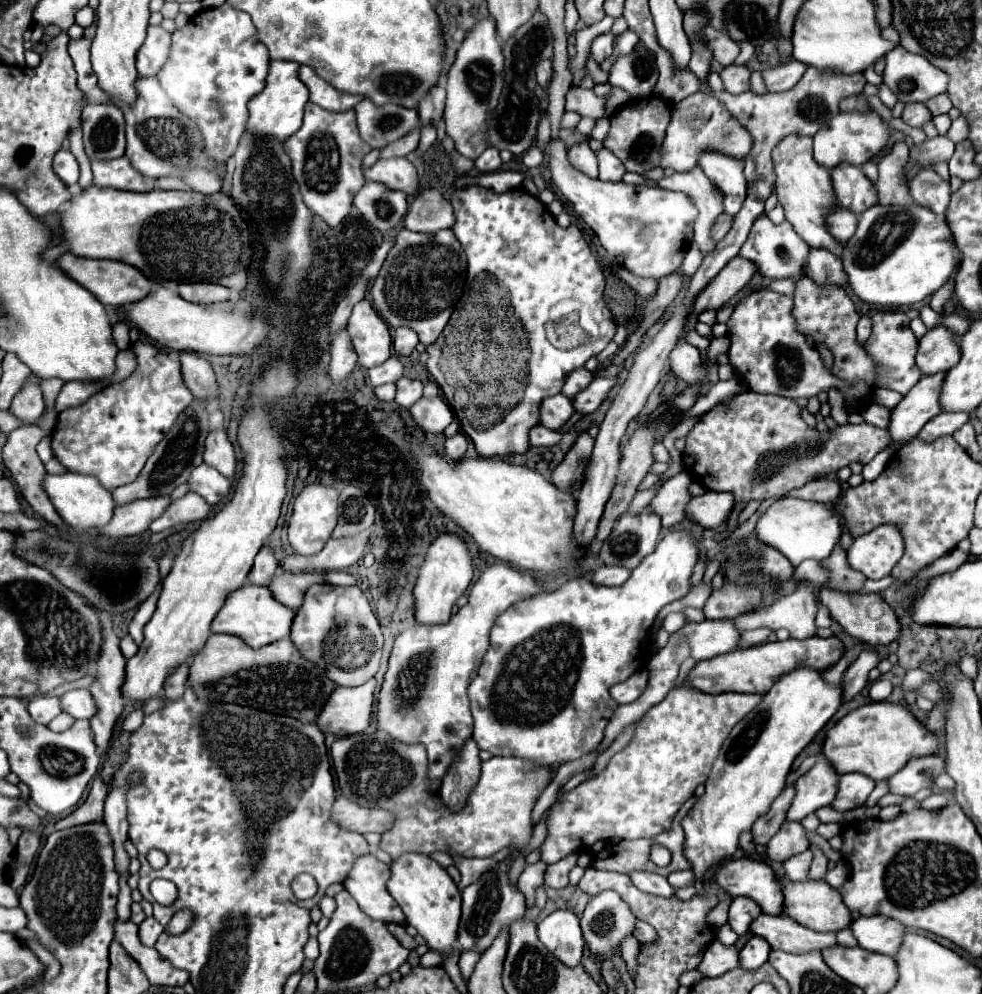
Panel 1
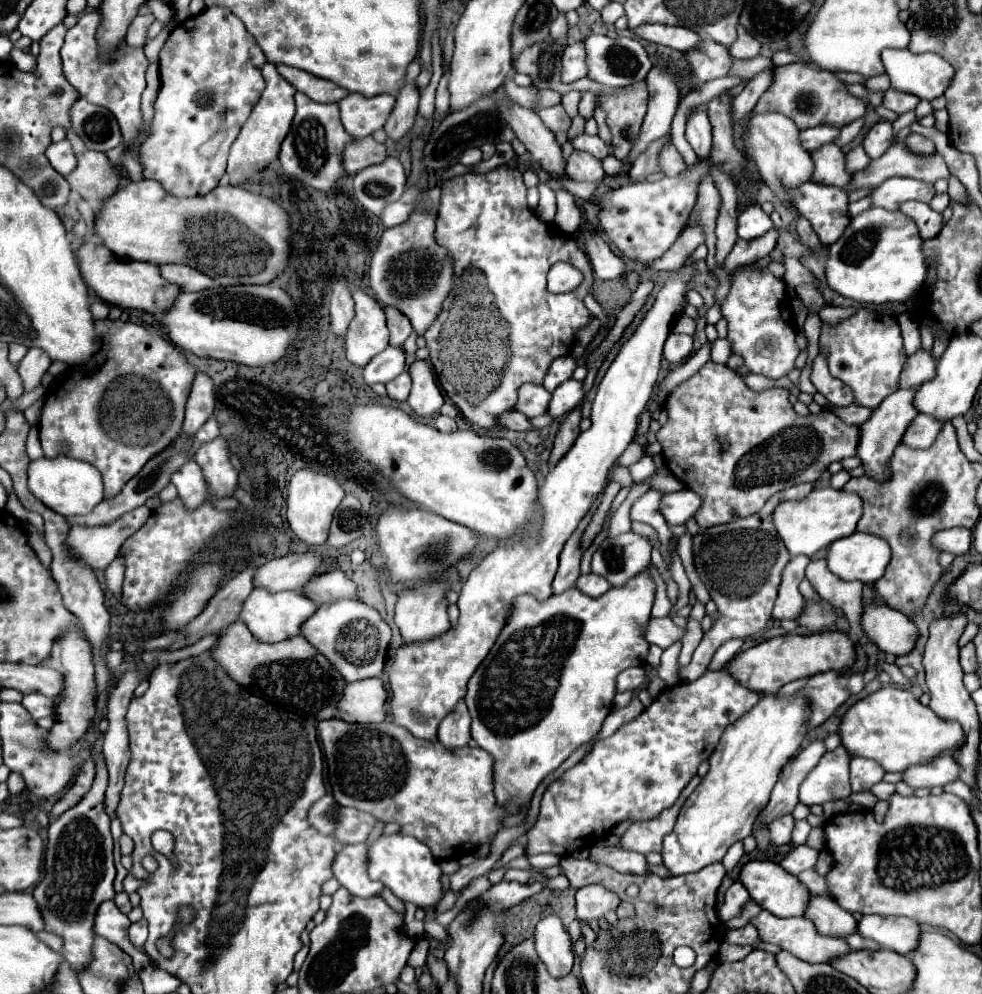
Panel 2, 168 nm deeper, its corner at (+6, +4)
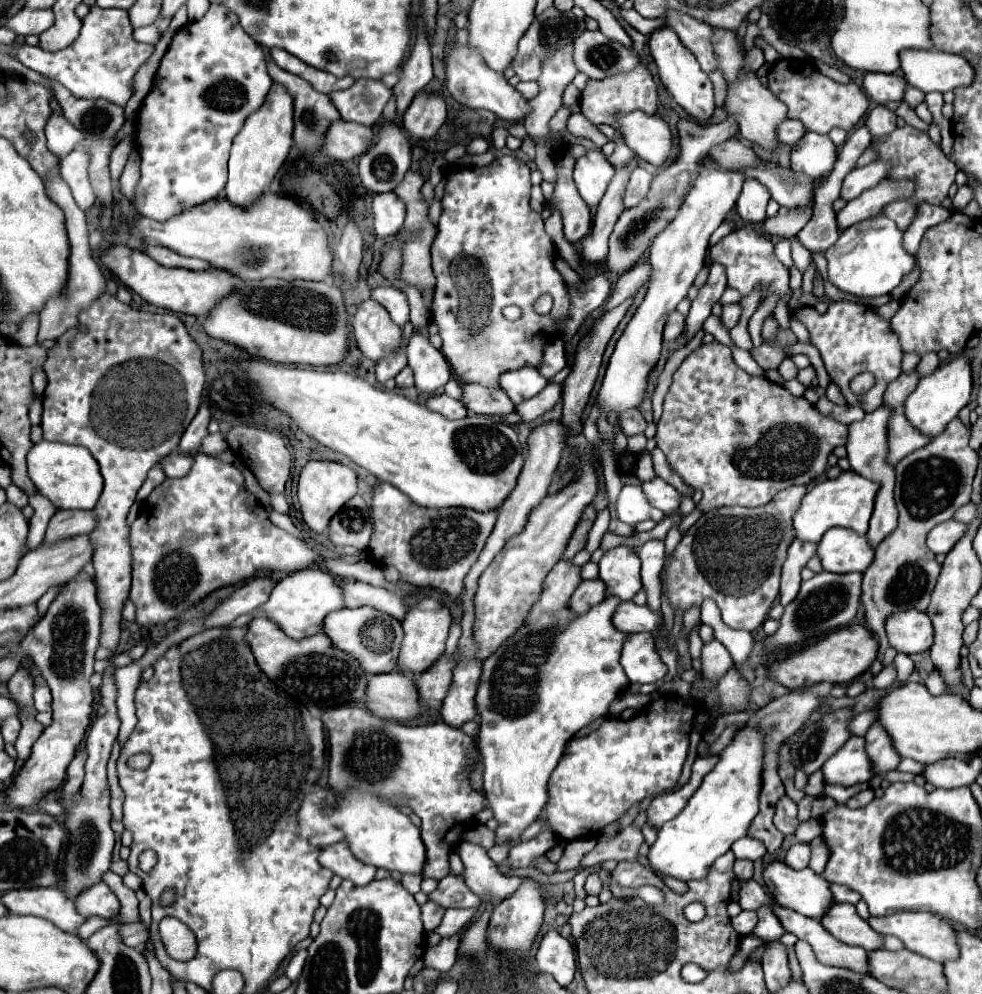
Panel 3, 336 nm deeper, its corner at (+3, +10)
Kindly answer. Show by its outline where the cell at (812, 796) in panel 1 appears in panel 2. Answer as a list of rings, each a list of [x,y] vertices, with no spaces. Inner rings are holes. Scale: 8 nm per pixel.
[[[844,747],[828,751],[810,771],[800,787],[800,803],[822,805],[834,799],[846,799],[850,791],[850,755]]]

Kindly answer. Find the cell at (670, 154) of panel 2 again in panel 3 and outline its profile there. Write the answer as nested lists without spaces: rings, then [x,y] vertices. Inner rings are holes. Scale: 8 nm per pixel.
[[[635,111],[619,117],[619,125],[621,137],[641,159],[655,167],[663,167],[671,161],[673,135],[663,119]]]

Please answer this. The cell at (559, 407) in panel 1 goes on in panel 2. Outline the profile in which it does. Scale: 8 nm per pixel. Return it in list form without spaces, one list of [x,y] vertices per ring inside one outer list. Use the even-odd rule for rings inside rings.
[[[524,383],[518,389],[518,401],[516,401],[516,411],[524,413],[528,419],[530,417],[538,417],[544,415],[550,403],[550,393],[542,387],[542,385],[534,385],[534,383]]]

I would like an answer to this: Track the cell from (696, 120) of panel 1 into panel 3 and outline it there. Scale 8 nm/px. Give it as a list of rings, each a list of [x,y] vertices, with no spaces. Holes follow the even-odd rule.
[[[635,171],[631,173],[631,181],[627,185],[627,193],[623,197],[623,203],[625,207],[635,207],[639,205],[639,201],[645,199],[649,187],[651,187],[651,181],[653,181],[653,175],[649,171]]]

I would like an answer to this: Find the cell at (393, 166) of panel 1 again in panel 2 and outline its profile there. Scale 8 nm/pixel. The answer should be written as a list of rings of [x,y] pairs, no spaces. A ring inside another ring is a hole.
[[[372,137],[354,139],[342,151],[342,165],[344,171],[348,171],[348,175],[354,175],[374,163],[382,163],[386,155],[388,155],[386,145],[376,143]]]

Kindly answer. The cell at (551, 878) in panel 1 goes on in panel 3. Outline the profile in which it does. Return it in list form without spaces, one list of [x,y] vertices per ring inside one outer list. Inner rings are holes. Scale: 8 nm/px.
[[[447,909],[445,917],[441,921],[441,925],[435,929],[441,937],[451,937],[455,935],[465,923],[469,923],[473,919],[473,915],[477,913],[477,909]]]

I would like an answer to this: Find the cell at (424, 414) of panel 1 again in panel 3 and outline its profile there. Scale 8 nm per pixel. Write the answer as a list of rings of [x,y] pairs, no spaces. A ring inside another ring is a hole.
[[[413,333],[407,357],[415,375],[415,387],[423,393],[439,393],[453,375],[443,353],[435,349],[423,333]]]

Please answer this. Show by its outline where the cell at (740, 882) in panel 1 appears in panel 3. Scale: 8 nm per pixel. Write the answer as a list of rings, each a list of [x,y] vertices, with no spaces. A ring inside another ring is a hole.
[[[771,861],[763,867],[763,881],[781,907],[819,919],[823,909],[833,903],[829,883],[811,869],[791,869],[783,861]]]

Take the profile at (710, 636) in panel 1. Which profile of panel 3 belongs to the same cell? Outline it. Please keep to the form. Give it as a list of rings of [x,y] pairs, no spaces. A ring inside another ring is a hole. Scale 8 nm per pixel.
[[[625,601],[615,611],[613,623],[625,633],[653,633],[663,623],[663,617],[659,611],[653,611],[647,605],[635,605],[633,601]]]

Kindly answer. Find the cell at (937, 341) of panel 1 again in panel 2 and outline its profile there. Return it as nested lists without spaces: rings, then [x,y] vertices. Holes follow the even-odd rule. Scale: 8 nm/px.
[[[920,349],[918,353],[914,353],[912,357],[908,357],[902,375],[900,375],[900,389],[912,389],[912,387],[920,387],[922,383],[930,381],[934,377],[936,371],[936,361],[932,357],[932,353]]]

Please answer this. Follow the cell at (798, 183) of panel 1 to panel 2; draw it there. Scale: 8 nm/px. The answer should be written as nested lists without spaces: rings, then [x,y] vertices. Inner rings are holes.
[[[756,113],[752,115],[752,119],[744,129],[744,151],[748,153],[748,159],[756,163],[762,181],[772,189],[772,193],[790,205],[790,211],[796,211],[796,207],[790,203],[786,189],[792,189],[792,187],[798,187],[800,183],[810,181],[812,169],[814,169],[810,153],[800,145],[798,135],[800,131],[792,123],[792,119],[780,113]]]

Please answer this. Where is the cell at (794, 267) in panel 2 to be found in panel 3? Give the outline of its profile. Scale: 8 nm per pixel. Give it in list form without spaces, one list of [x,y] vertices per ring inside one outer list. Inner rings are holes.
[[[781,239],[781,241],[775,243],[775,255],[779,257],[779,261],[781,261],[787,269],[791,269],[791,267],[795,265],[793,259],[791,259],[791,243],[789,243],[787,239]]]

